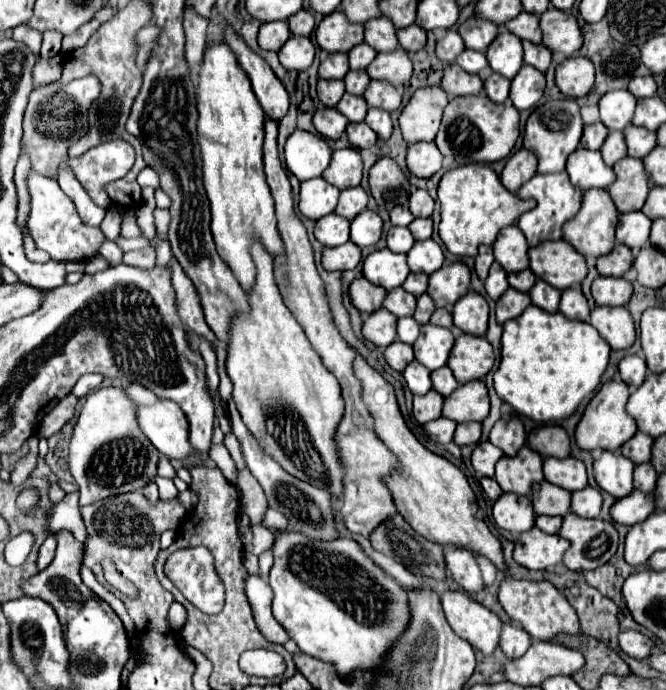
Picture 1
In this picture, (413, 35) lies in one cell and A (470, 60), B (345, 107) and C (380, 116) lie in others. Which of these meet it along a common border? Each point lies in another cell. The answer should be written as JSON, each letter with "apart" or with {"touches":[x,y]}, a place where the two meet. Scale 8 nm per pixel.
{"A":"apart","B":"apart","C":"apart"}

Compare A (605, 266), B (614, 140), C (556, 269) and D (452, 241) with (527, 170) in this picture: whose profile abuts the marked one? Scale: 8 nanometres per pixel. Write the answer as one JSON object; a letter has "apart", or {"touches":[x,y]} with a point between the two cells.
{"A":"apart","B":"apart","C":"apart","D":{"touches":[506,187]}}

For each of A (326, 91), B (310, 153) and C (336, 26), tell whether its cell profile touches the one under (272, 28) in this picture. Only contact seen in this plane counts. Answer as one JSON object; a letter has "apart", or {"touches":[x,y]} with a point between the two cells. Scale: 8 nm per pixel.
{"A":"apart","B":"apart","C":"apart"}

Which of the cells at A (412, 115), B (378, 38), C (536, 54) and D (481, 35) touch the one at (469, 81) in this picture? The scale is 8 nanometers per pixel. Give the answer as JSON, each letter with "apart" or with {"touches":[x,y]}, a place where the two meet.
{"A":{"touches":[445,91]},"B":"apart","C":"apart","D":"apart"}

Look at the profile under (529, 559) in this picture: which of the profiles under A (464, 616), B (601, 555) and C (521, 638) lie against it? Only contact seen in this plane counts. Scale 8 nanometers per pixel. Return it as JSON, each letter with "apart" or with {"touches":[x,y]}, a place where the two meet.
{"A":"apart","B":{"touches":[569,545]},"C":"apart"}

